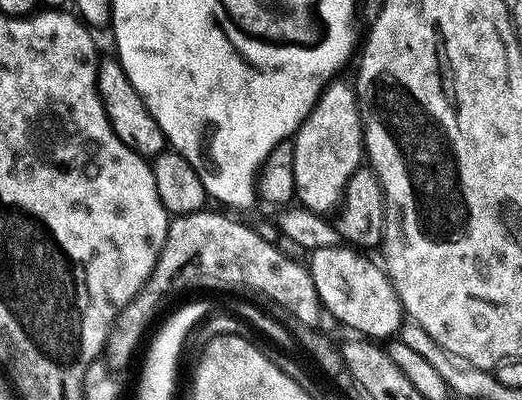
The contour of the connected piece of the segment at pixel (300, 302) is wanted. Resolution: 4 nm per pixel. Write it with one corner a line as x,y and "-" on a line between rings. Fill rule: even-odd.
203,209
191,215
176,215
170,219
164,249
154,266
154,272
140,293
118,315
106,339
104,359
115,369
125,369
130,358
139,351
147,338
146,326
154,319
162,295
182,291
185,287
207,287
210,291
259,291
271,299
274,307
282,307
287,315
313,327
323,318
324,308
318,300
316,285
305,262
285,255
277,242
263,237
253,226
229,219
221,210
-
142,338
143,341
142,341

